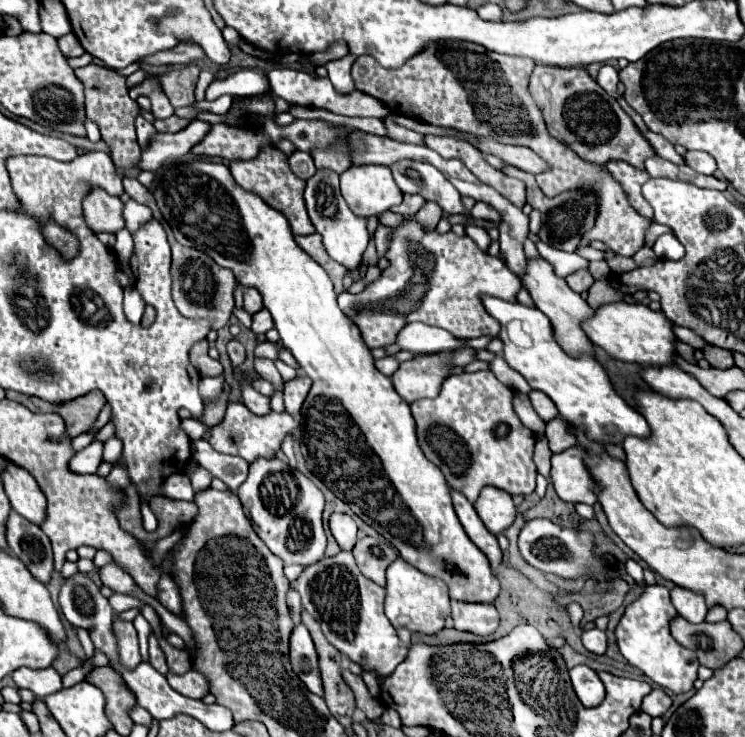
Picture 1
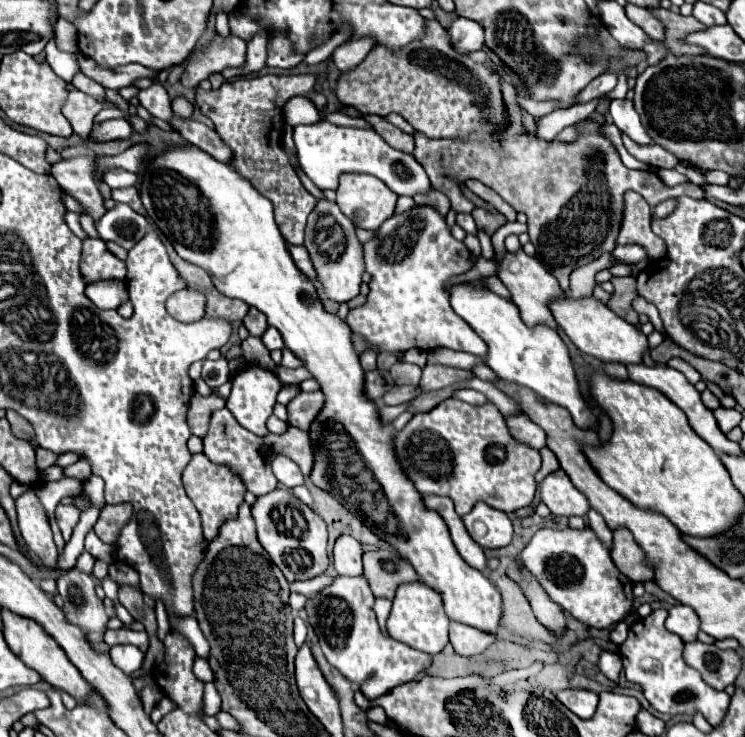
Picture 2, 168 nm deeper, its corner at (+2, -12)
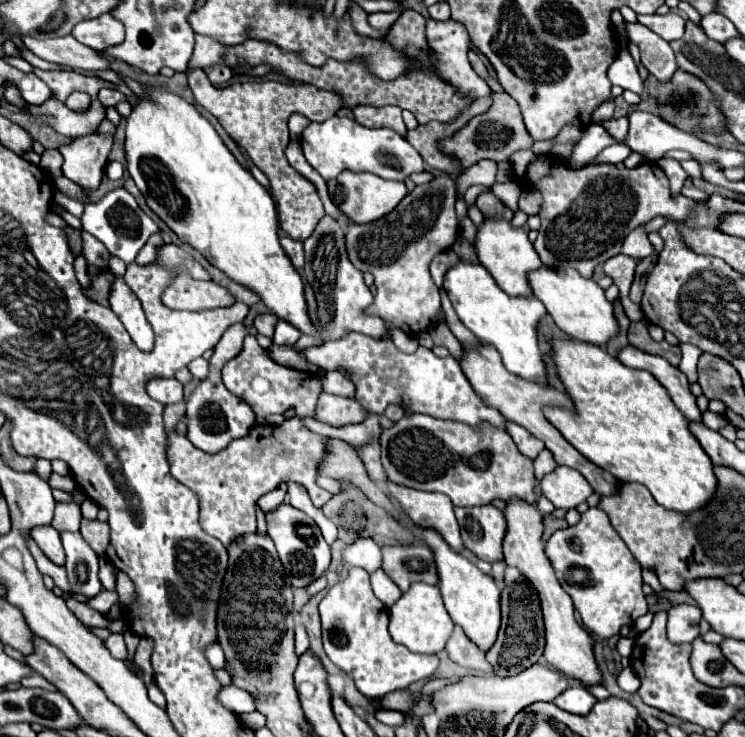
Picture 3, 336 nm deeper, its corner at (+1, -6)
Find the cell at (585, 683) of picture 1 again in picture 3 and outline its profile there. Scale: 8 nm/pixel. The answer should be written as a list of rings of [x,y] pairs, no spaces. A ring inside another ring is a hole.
[[[579,686],[579,688],[567,688],[553,702],[559,708],[567,710],[567,712],[573,712],[573,714],[589,714],[589,710],[597,702],[597,698],[591,692],[587,692],[585,688]]]

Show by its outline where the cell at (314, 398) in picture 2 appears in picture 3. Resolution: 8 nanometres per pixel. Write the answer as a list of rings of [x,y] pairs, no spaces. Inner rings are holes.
[[[323,392],[317,400],[313,418],[321,420],[325,424],[331,424],[331,426],[345,426],[345,424],[361,422],[365,416],[367,416],[367,412],[359,406],[357,400]]]

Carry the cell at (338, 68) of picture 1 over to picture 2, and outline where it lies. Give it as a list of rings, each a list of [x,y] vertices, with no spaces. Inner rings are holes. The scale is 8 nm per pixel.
[[[368,36],[364,40],[350,40],[334,50],[332,62],[336,64],[336,68],[340,68],[340,72],[348,72],[356,68],[370,50],[372,50],[372,40],[368,40]]]

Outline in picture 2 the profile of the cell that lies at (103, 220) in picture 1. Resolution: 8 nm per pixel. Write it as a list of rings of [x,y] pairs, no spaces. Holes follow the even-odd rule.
[[[74,156],[68,160],[60,160],[52,166],[52,176],[56,178],[56,182],[68,194],[80,200],[82,206],[86,206],[84,214],[98,220],[106,212],[106,208],[104,208],[102,194],[96,188],[94,172],[96,172],[94,156]]]

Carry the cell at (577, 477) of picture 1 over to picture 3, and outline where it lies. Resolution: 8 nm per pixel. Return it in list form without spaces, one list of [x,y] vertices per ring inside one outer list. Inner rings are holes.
[[[557,466],[553,472],[543,476],[541,492],[555,508],[569,510],[585,502],[593,494],[593,488],[577,470]]]

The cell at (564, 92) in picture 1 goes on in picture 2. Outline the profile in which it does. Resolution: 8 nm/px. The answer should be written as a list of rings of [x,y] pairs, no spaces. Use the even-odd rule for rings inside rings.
[[[504,80],[502,96],[504,106],[510,110],[508,128],[498,132],[494,140],[480,140],[480,136],[468,136],[468,140],[432,140],[422,132],[414,132],[414,158],[424,166],[432,186],[450,198],[456,212],[471,213],[475,208],[460,192],[460,184],[466,178],[502,176],[502,198],[516,212],[528,216],[528,236],[536,246],[536,258],[566,292],[568,278],[576,268],[600,258],[602,252],[614,252],[624,214],[624,192],[638,192],[652,208],[662,200],[674,198],[674,192],[654,170],[628,170],[612,142],[598,134],[600,126],[592,120],[576,124],[580,138],[572,144],[528,138],[522,128],[516,92]]]

